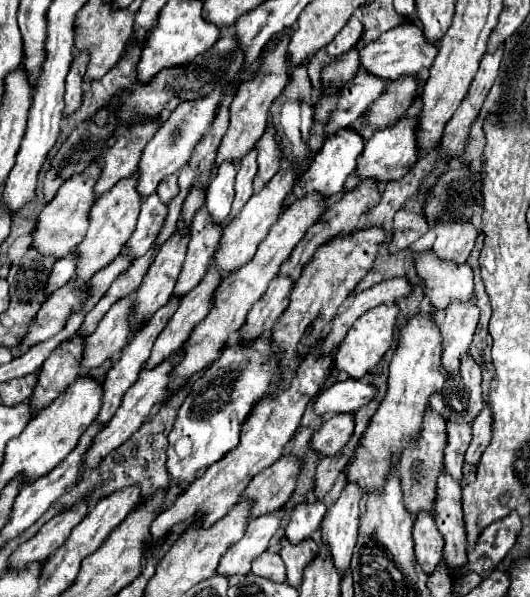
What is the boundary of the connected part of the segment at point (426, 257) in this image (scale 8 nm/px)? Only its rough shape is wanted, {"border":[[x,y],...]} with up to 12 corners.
{"border":[[415,252],[423,294],[437,310],[473,296],[471,266]]}

